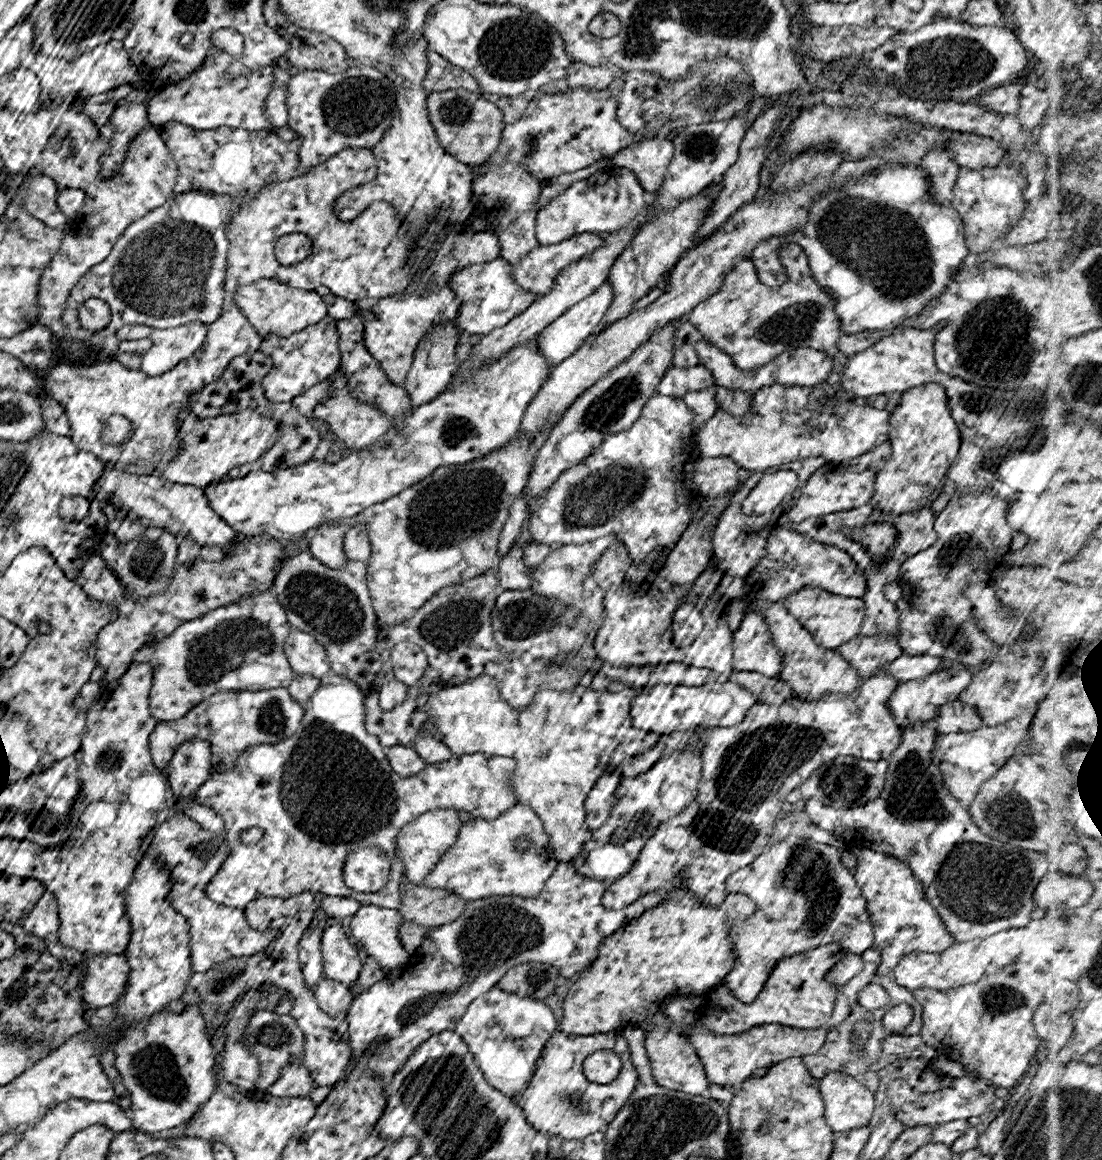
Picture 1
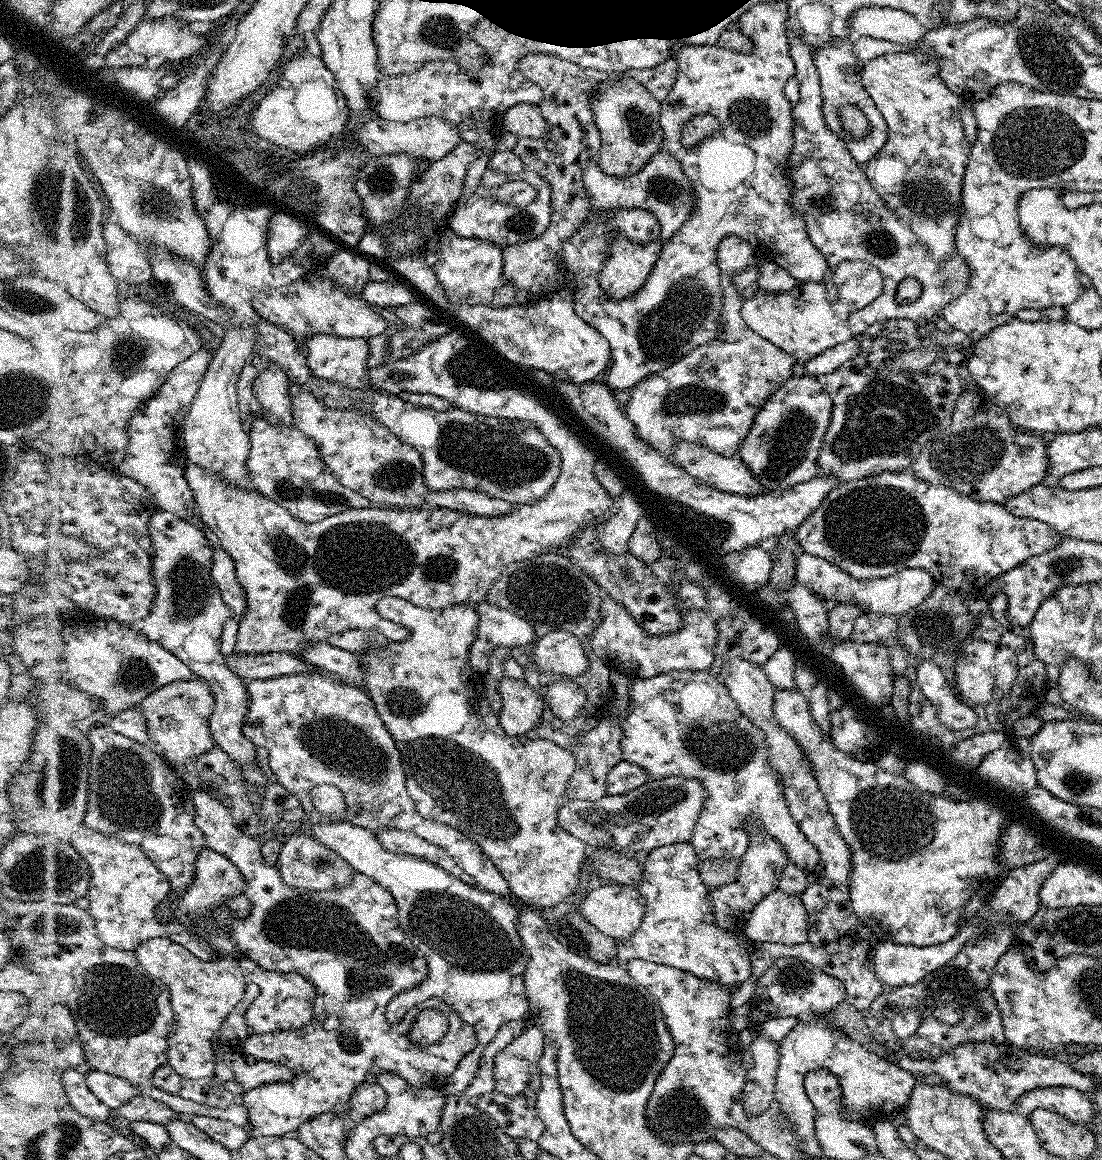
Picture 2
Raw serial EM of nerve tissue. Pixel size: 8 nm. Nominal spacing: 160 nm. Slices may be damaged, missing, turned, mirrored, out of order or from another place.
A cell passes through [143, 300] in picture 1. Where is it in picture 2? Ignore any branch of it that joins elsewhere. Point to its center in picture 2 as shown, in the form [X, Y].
[848, 222]

